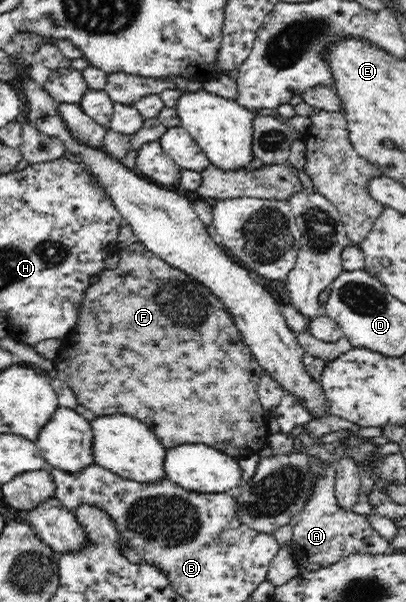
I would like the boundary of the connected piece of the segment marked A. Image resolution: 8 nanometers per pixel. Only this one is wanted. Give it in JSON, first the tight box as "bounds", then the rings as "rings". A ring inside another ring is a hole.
{"bounds":[290,462,390,571],"rings":[[[331,462],[318,463],[319,477],[315,479],[310,499],[298,513],[299,522],[293,526],[290,547],[300,570],[316,571],[339,562],[352,554],[386,554],[390,542],[370,526],[365,515],[338,506],[335,492],[335,468]]]}

